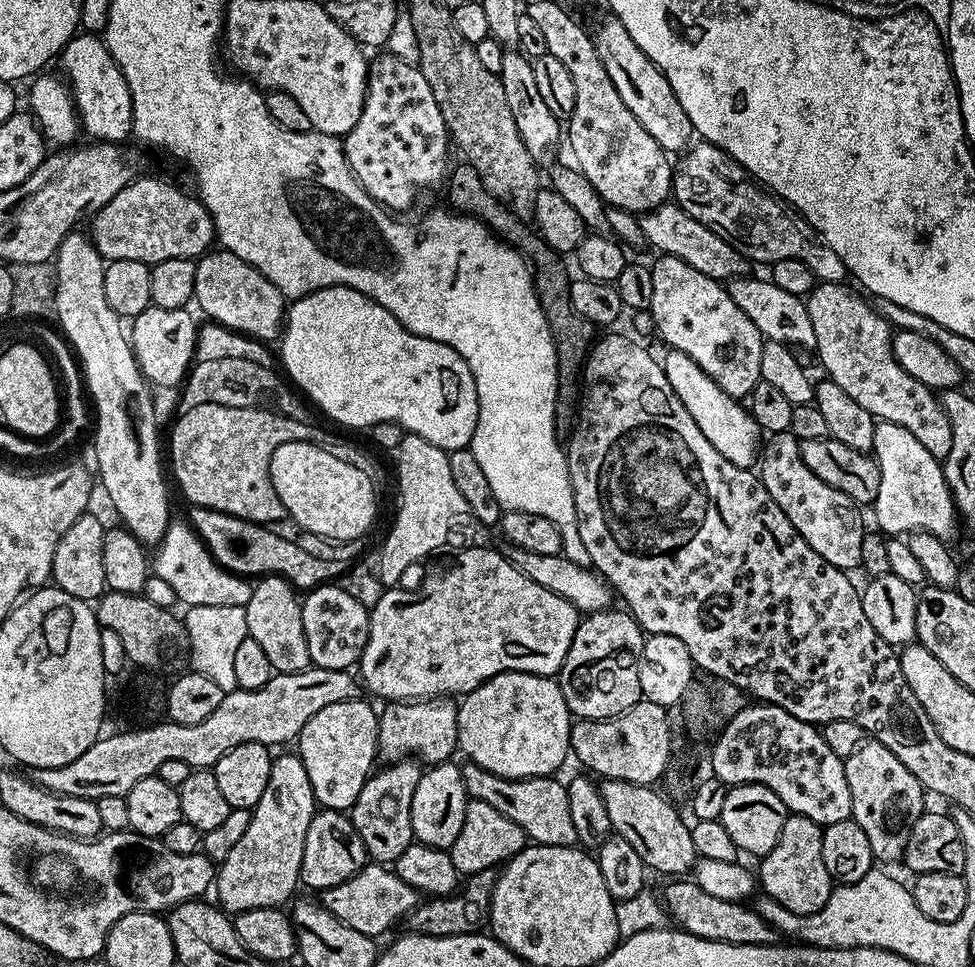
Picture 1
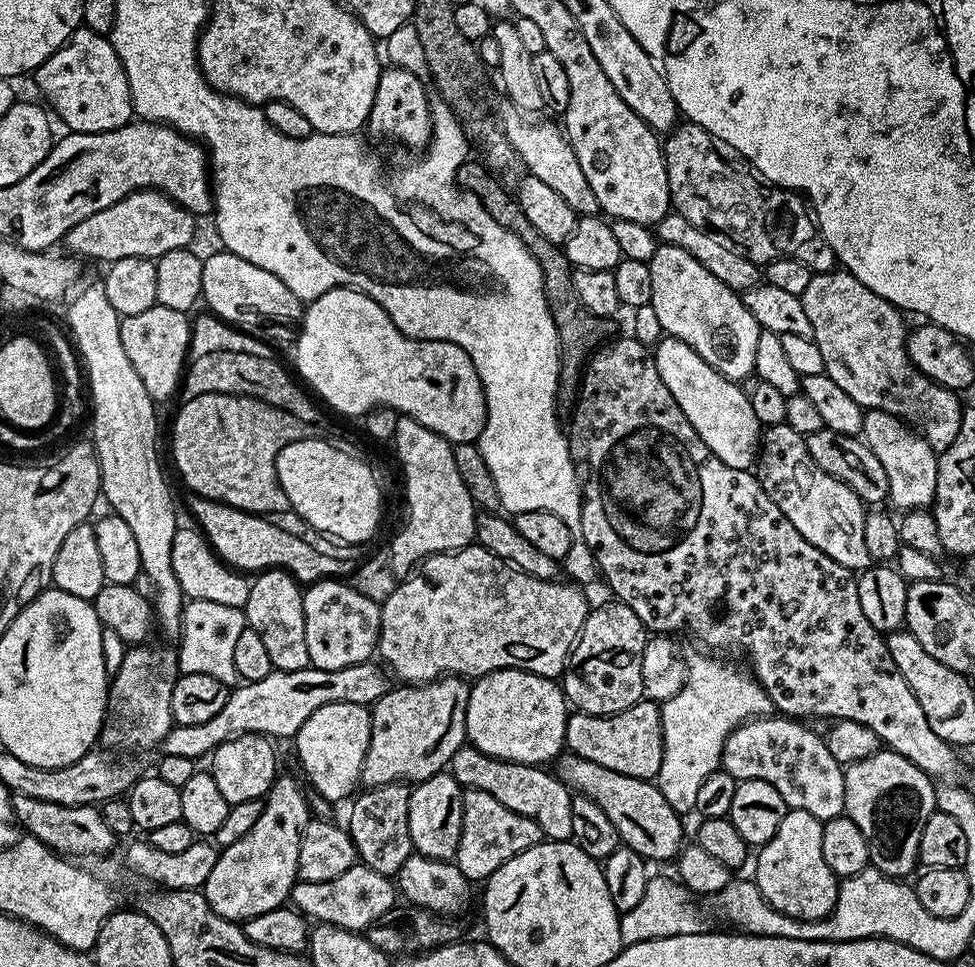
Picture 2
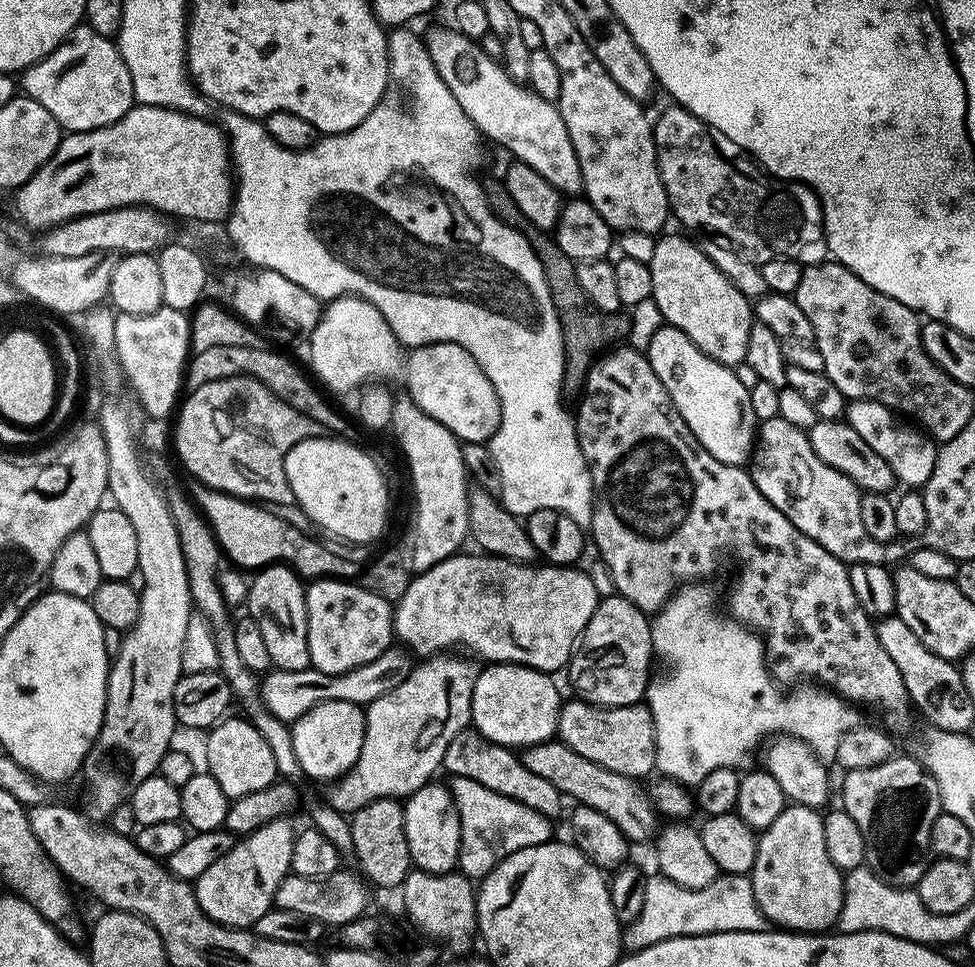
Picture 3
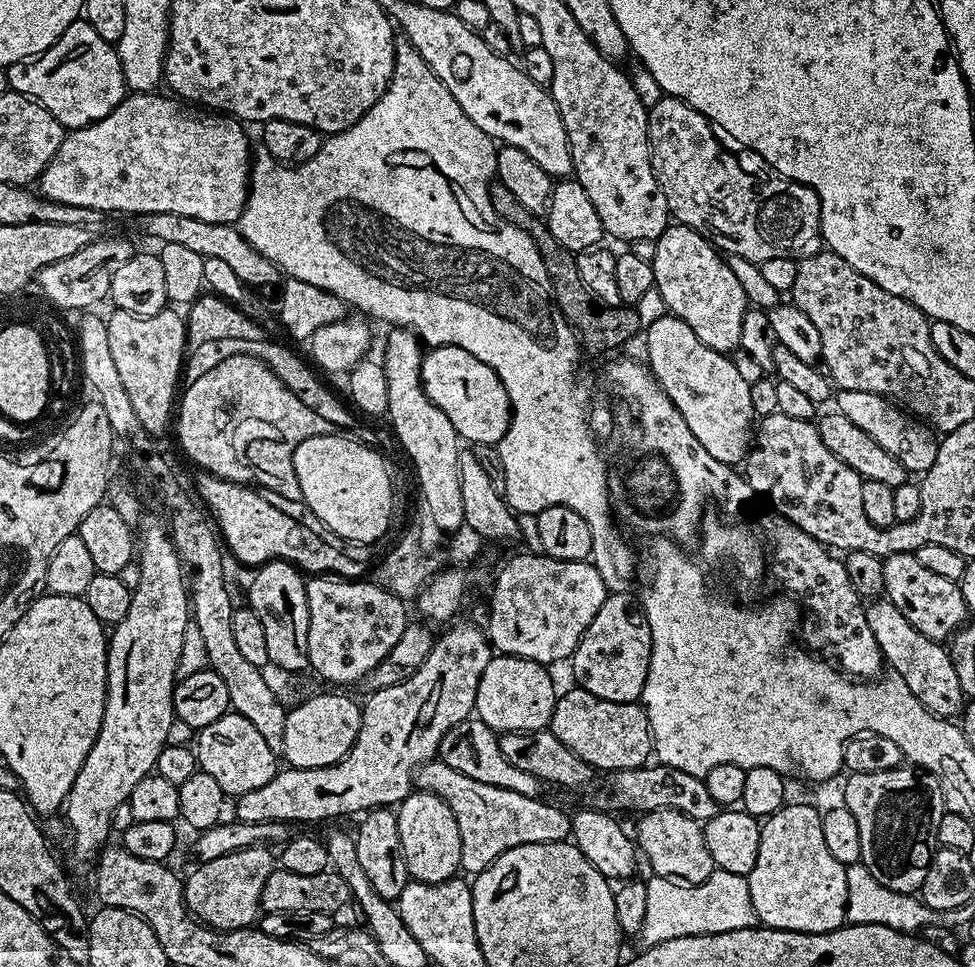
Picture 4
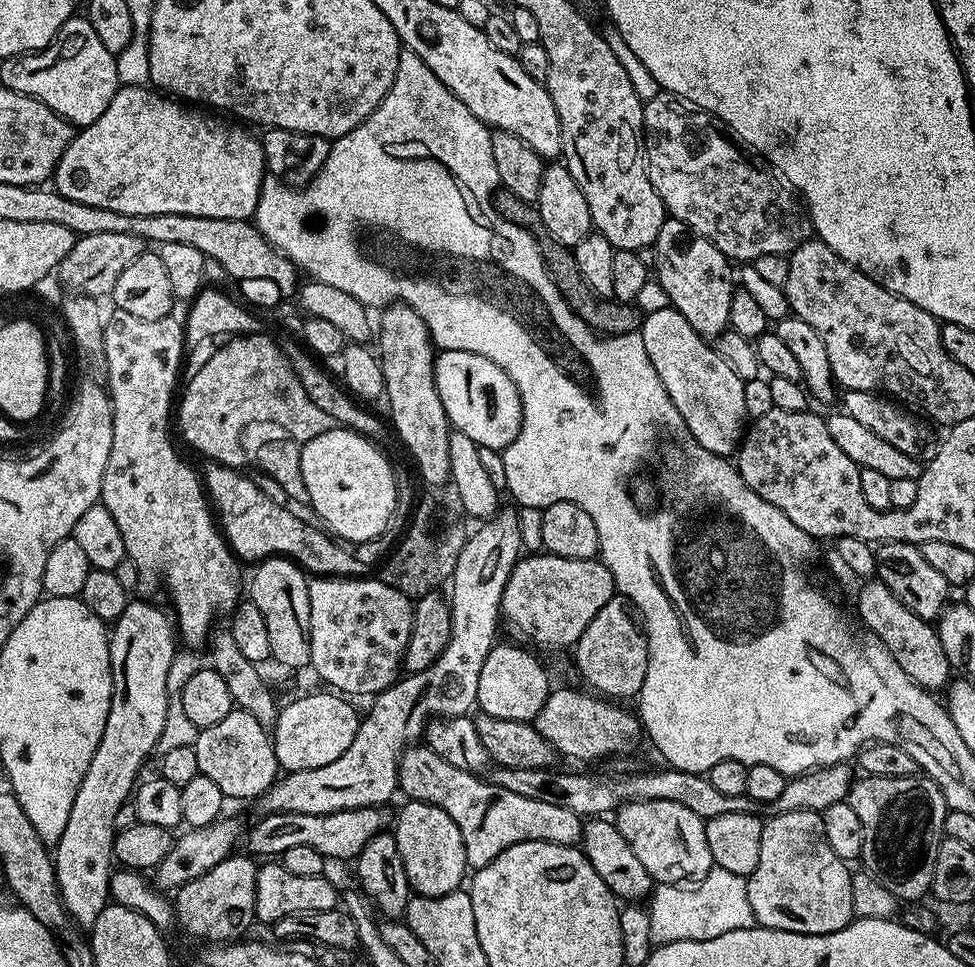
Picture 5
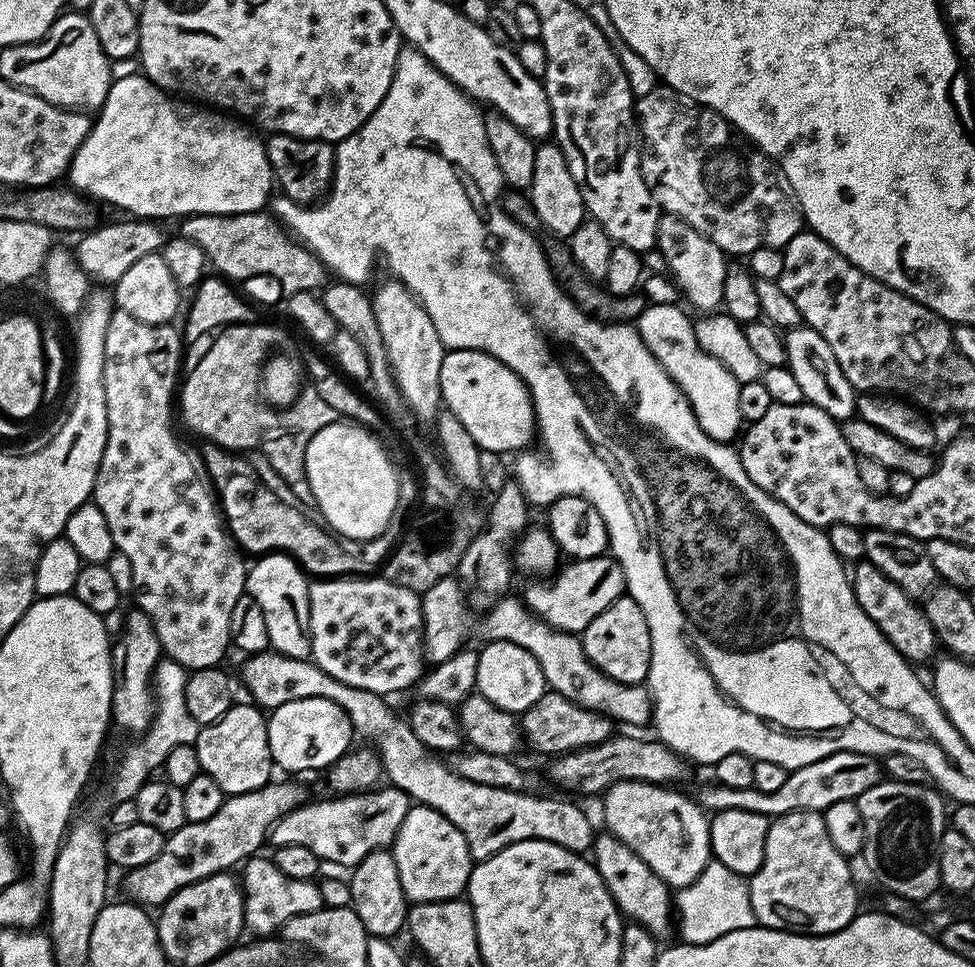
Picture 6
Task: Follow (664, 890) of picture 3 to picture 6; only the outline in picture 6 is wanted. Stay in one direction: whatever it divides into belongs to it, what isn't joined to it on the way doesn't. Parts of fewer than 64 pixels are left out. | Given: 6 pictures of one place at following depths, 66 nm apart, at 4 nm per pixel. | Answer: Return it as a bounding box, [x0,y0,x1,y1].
[674,862,757,944]

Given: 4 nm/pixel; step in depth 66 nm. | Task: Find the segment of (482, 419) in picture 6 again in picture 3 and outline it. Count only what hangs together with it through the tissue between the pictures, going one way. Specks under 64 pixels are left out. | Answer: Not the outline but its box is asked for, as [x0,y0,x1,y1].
[404,344,500,444]

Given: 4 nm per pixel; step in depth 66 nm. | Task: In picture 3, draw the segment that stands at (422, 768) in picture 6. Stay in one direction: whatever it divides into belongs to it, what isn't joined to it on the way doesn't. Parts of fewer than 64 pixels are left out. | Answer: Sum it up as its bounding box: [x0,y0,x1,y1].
[450,776,553,882]

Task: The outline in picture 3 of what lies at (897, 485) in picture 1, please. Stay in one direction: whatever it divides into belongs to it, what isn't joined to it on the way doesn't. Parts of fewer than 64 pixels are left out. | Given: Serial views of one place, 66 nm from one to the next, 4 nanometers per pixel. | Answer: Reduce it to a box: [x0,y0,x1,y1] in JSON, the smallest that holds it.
[846,400,937,490]

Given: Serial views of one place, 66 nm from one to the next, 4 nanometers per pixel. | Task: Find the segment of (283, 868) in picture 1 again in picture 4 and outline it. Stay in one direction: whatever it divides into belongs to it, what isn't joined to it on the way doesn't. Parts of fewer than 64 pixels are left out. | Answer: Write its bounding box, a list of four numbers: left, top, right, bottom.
[184,847,274,932]

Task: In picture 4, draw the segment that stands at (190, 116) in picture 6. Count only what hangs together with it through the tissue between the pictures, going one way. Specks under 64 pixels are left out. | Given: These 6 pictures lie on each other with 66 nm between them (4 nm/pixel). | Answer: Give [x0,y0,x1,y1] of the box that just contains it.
[39,92,254,225]

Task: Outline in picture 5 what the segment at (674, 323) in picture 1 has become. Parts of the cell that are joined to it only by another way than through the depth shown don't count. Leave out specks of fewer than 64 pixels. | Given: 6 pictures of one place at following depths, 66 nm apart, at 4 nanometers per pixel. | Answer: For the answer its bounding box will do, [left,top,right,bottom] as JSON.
[654,218,737,337]

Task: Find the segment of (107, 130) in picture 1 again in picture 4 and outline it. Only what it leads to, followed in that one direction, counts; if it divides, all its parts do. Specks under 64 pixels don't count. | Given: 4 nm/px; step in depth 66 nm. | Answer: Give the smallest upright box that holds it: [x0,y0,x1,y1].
[6,18,126,130]

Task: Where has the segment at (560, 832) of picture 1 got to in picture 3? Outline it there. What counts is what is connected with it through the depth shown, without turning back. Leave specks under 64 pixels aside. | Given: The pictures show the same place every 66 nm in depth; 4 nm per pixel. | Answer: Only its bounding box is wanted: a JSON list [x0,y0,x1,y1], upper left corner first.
[442,726,562,818]

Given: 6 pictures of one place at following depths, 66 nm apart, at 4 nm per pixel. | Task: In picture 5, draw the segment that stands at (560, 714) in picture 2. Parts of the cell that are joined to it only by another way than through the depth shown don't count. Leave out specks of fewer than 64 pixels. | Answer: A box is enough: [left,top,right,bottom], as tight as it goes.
[476,642,549,722]

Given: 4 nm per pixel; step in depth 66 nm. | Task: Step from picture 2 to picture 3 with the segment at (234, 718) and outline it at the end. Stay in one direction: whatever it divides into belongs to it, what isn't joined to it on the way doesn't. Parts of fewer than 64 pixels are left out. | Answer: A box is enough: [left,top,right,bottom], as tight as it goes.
[258,646,413,722]

